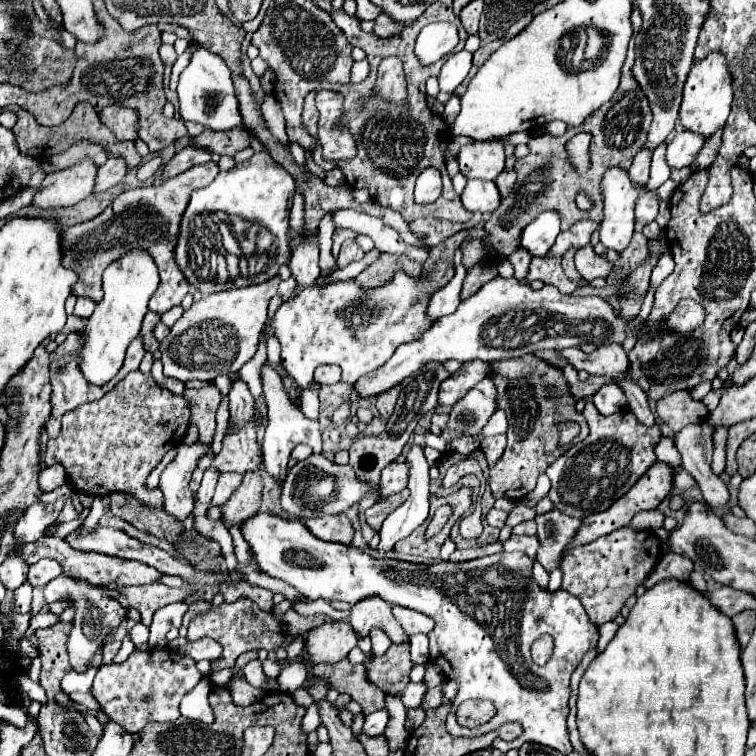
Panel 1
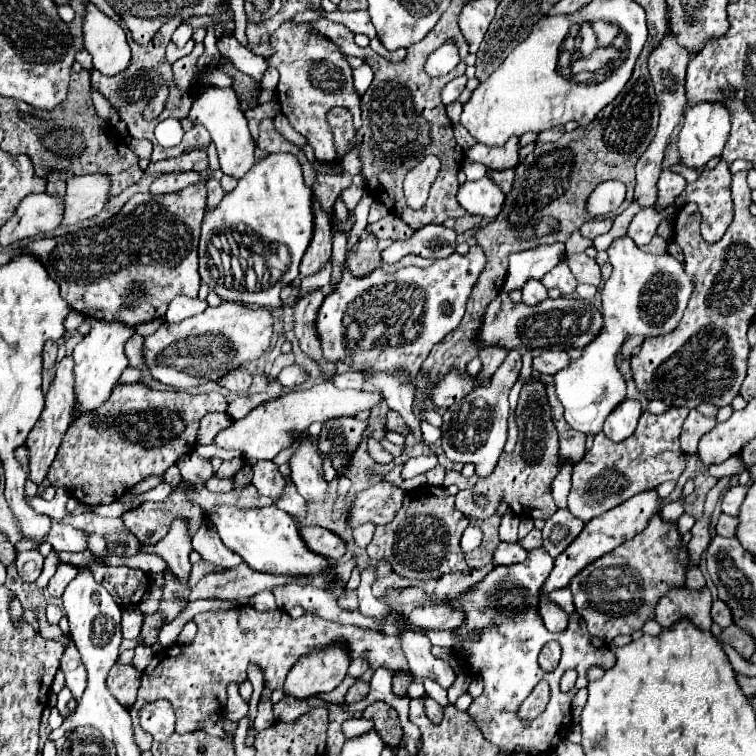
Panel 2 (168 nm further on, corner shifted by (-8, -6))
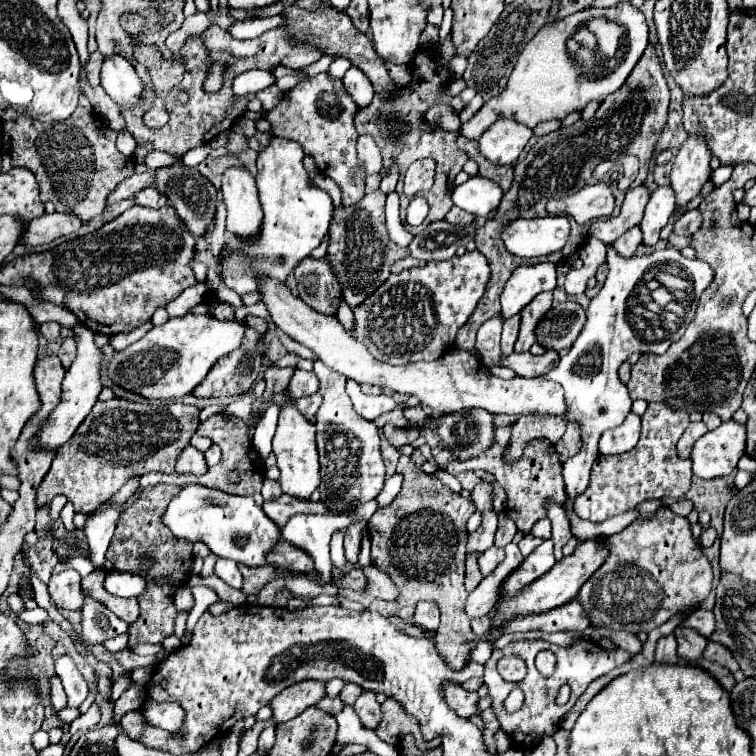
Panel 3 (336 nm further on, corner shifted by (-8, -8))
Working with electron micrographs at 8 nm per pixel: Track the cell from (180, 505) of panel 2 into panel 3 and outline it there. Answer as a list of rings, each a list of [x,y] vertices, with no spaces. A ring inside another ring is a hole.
[[[156,484],[148,486],[140,492],[140,498],[128,506],[120,518],[120,524],[116,526],[114,538],[110,542],[110,548],[106,552],[104,570],[106,572],[128,572],[128,574],[140,574],[146,580],[146,592],[138,596],[140,602],[140,618],[136,624],[128,630],[128,642],[130,646],[148,642],[148,644],[160,644],[166,636],[174,634],[174,620],[176,620],[176,608],[174,608],[174,594],[178,588],[186,586],[190,580],[190,568],[192,568],[192,542],[176,540],[176,536],[170,536],[168,528],[160,524],[160,516],[164,514],[164,508],[168,506],[168,500],[178,492],[178,486],[172,484]],[[150,558],[152,566],[142,572],[140,560]]]

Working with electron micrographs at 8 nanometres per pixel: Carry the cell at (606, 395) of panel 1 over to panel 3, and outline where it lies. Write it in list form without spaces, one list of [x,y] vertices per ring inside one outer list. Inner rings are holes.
[[[628,414],[624,424],[620,424],[614,430],[608,430],[606,434],[600,436],[598,442],[598,452],[604,456],[612,456],[612,454],[624,454],[628,450],[634,448],[634,444],[640,438],[640,416],[636,414]]]

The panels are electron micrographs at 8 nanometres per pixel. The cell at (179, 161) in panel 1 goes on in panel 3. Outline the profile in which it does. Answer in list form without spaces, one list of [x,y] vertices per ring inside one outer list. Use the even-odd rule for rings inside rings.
[[[150,186],[150,188],[144,188],[140,194],[134,196],[134,204],[146,206],[146,208],[162,208],[162,206],[166,206],[166,200],[164,200],[164,196],[160,196],[160,192],[156,192]]]

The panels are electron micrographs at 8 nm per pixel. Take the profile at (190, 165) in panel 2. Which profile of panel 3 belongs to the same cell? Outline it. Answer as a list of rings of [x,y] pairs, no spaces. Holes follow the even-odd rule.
[[[142,172],[142,174],[134,174],[130,176],[128,180],[120,182],[110,194],[108,194],[108,200],[106,200],[106,206],[114,204],[114,202],[120,202],[124,198],[132,198],[136,196],[140,190],[144,190],[146,186],[152,184],[152,172]]]

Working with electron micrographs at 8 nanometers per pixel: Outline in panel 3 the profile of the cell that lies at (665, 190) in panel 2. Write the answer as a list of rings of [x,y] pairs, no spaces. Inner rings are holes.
[[[658,186],[646,206],[644,218],[640,222],[640,230],[642,230],[642,244],[644,246],[654,246],[658,242],[660,230],[668,224],[668,218],[674,212],[674,204],[672,204],[672,188],[668,186]]]

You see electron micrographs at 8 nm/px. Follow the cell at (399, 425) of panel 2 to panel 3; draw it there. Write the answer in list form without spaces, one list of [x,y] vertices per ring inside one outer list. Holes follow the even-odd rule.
[[[386,424],[386,426],[382,428],[382,432],[384,432],[386,440],[388,440],[394,448],[400,448],[400,446],[404,446],[404,444],[412,444],[412,442],[420,436],[418,430],[398,430],[398,428],[394,428],[392,424]]]

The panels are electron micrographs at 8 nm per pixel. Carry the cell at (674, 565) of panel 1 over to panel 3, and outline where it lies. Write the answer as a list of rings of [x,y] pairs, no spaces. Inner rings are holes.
[[[676,628],[674,636],[678,640],[678,656],[682,660],[698,660],[702,658],[702,652],[708,644],[708,640],[704,636],[700,636],[698,632],[692,632],[692,628]]]

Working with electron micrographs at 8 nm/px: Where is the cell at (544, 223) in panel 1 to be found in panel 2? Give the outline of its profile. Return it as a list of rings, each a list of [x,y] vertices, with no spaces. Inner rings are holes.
[[[560,242],[540,244],[536,248],[512,254],[504,290],[510,292],[514,288],[522,288],[524,282],[530,278],[540,280],[546,272],[550,272],[562,260],[564,260],[564,244]]]

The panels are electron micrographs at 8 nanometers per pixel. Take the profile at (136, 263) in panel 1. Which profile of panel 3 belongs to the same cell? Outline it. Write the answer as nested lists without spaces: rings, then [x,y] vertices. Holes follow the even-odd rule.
[[[78,324],[78,326],[74,326],[74,336],[76,336],[76,346],[78,346],[78,358],[74,360],[74,364],[70,366],[70,370],[64,376],[60,404],[52,410],[52,414],[46,418],[46,422],[36,432],[36,448],[34,448],[36,452],[40,452],[40,450],[42,452],[60,450],[72,438],[72,434],[82,424],[82,420],[88,416],[88,412],[96,404],[98,394],[102,390],[102,386],[100,386],[102,352],[98,350],[98,346],[94,343],[92,330],[86,328],[84,324]]]

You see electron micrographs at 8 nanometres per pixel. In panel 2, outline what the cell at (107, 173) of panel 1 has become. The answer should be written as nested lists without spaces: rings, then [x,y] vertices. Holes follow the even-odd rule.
[[[88,174],[68,180],[66,188],[66,212],[62,224],[76,224],[96,216],[108,202],[110,176]]]

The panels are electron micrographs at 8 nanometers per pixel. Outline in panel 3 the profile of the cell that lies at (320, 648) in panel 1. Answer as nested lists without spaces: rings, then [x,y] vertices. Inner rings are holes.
[[[306,680],[300,684],[294,684],[292,688],[286,688],[284,692],[276,694],[270,700],[272,708],[272,720],[276,724],[288,722],[302,714],[308,706],[314,706],[320,698],[324,698],[324,682],[316,680]]]

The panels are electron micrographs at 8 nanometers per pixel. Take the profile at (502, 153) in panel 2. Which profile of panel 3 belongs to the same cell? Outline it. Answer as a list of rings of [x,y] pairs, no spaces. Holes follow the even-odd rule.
[[[496,120],[480,136],[480,152],[494,164],[516,164],[520,152],[528,144],[532,130],[516,120]]]

